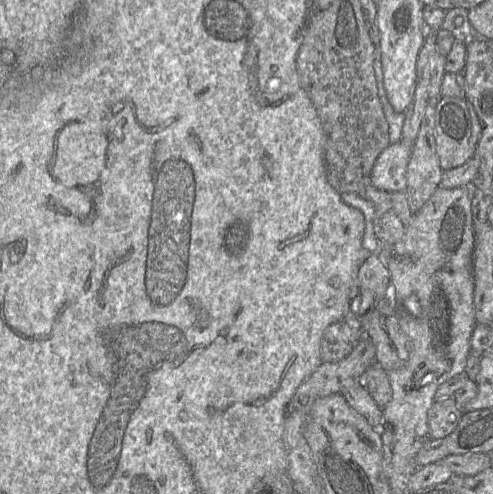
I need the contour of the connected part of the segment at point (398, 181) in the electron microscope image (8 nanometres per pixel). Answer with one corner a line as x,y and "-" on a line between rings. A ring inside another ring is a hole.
402,141
389,144
374,164
371,173
373,184
386,191
406,191
411,154
411,146

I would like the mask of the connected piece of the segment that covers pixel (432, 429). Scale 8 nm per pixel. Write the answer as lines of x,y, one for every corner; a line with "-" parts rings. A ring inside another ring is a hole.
453,396
436,399
428,412
429,437
438,439
449,435
463,414

